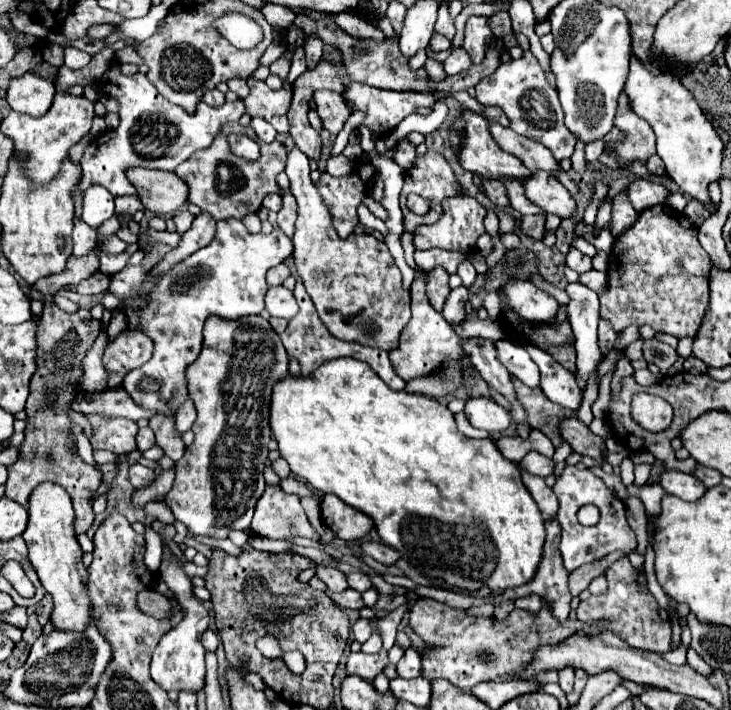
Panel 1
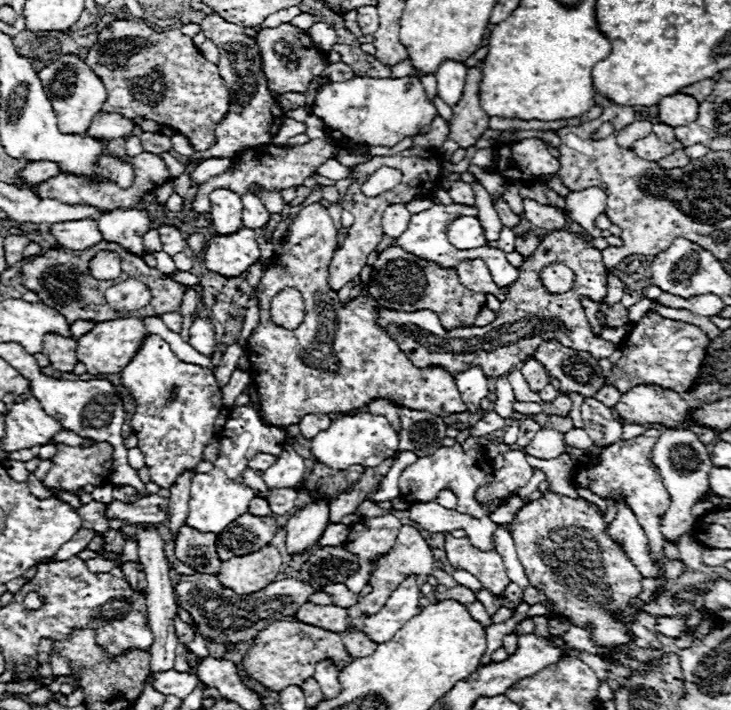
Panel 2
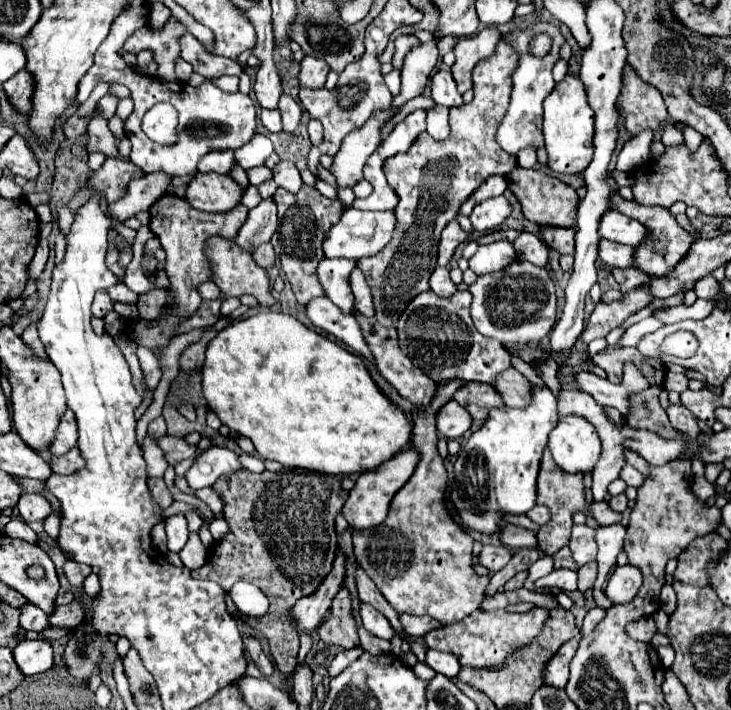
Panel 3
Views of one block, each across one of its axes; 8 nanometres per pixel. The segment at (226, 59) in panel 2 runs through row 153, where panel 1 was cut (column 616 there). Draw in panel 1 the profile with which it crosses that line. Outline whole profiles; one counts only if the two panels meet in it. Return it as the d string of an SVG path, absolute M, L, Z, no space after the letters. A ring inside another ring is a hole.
M624 192L616 194L614 206L612 206L612 220L610 220L610 234L618 238L624 234L630 226L634 226L634 220L638 220L638 212L630 206Z

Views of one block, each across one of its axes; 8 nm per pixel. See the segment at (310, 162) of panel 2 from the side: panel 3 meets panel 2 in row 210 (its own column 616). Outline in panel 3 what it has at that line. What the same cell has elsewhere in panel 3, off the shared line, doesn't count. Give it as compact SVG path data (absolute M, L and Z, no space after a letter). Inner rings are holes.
M614 194L614 198L612 198L612 208L626 214L626 216L630 216L630 218L634 218L634 220L638 220L638 222L642 222L650 230L648 242L644 246L640 246L636 250L636 256L634 256L636 268L640 268L644 272L650 272L654 276L668 274L686 256L688 248L694 242L694 238L676 222L676 218L670 214L670 210L662 210L658 206L642 206L638 202L634 202L634 200L628 202L628 200L620 198L618 194Z

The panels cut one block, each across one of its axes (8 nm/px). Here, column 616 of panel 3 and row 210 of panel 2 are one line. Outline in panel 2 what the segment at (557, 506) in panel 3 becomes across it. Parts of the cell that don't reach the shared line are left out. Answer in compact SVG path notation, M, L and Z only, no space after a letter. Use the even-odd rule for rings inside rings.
M520 182L506 183L504 186L503 198L507 202L508 206L512 208L514 214L522 214L524 208L522 208L522 198L520 198L520 188L523 184Z

